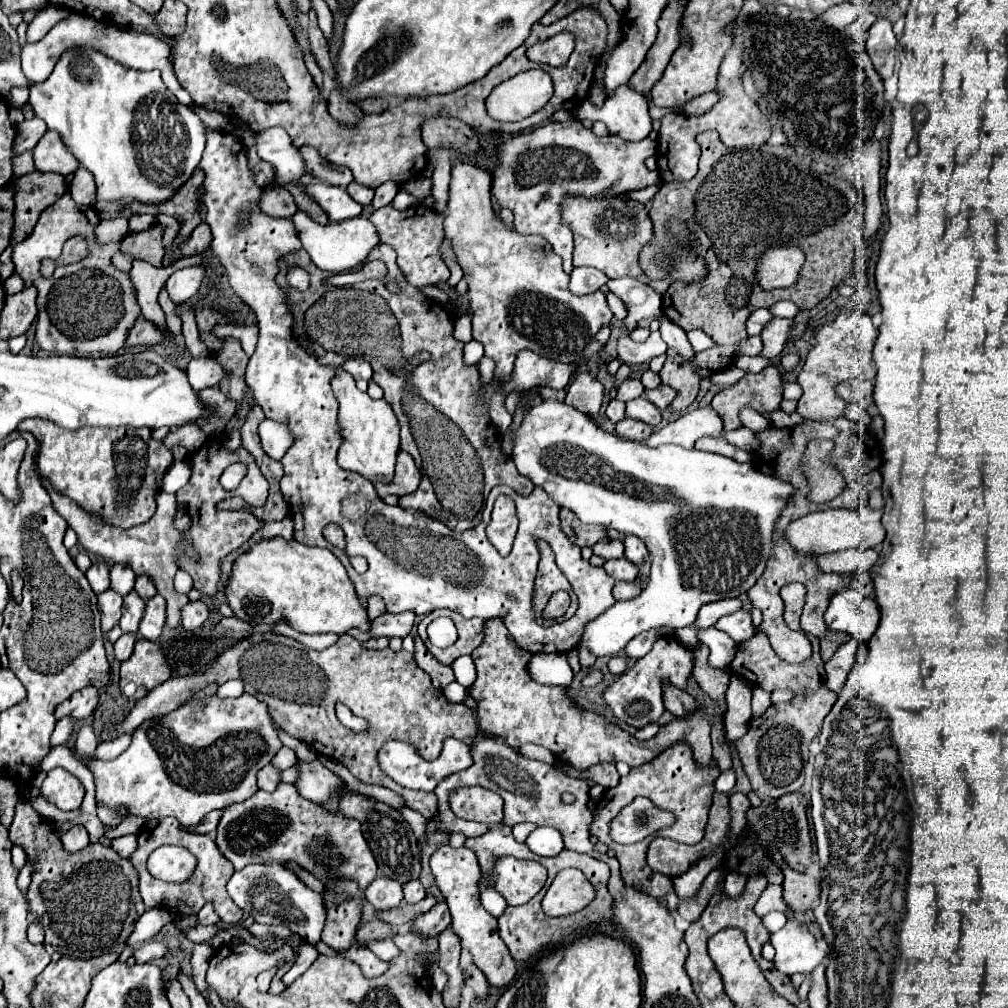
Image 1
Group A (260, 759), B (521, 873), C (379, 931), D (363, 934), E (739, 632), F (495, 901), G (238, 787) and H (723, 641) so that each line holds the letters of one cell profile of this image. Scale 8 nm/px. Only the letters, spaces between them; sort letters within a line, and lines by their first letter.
A G
B
C D
E
F
H

